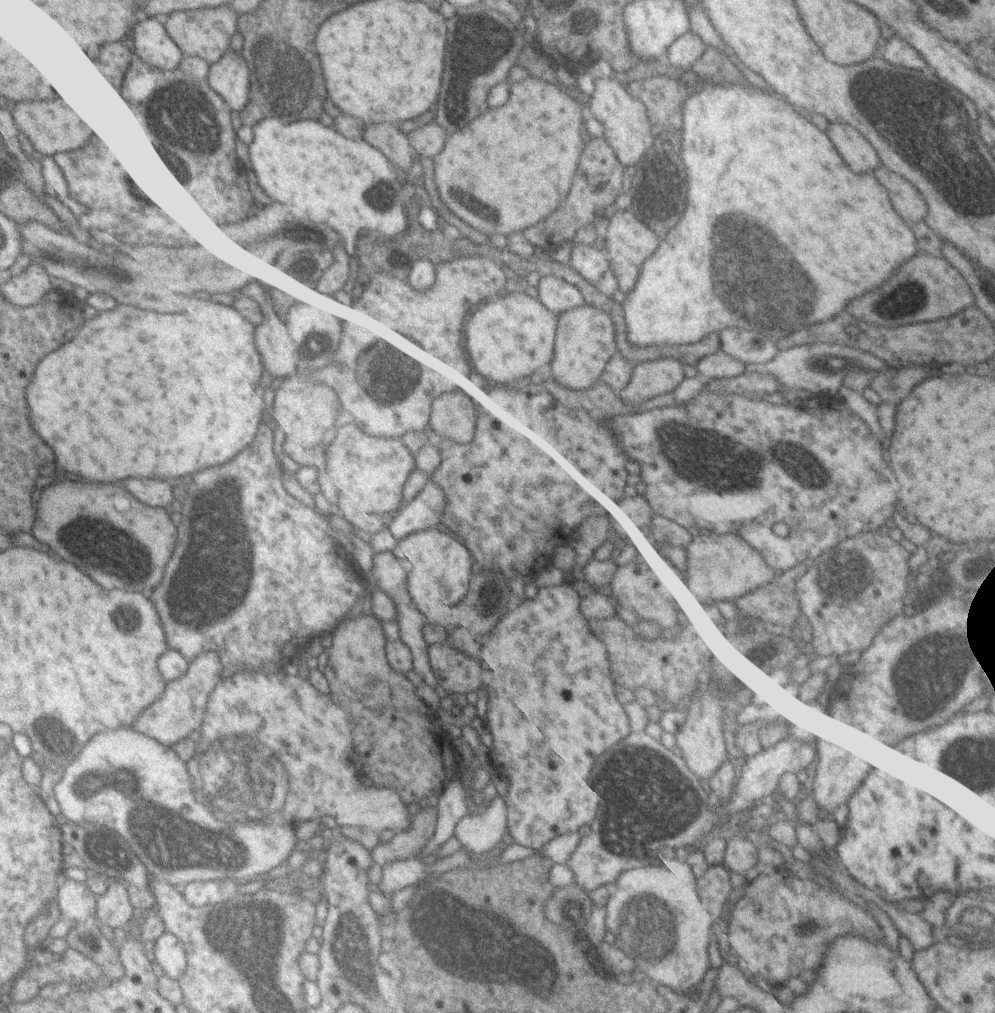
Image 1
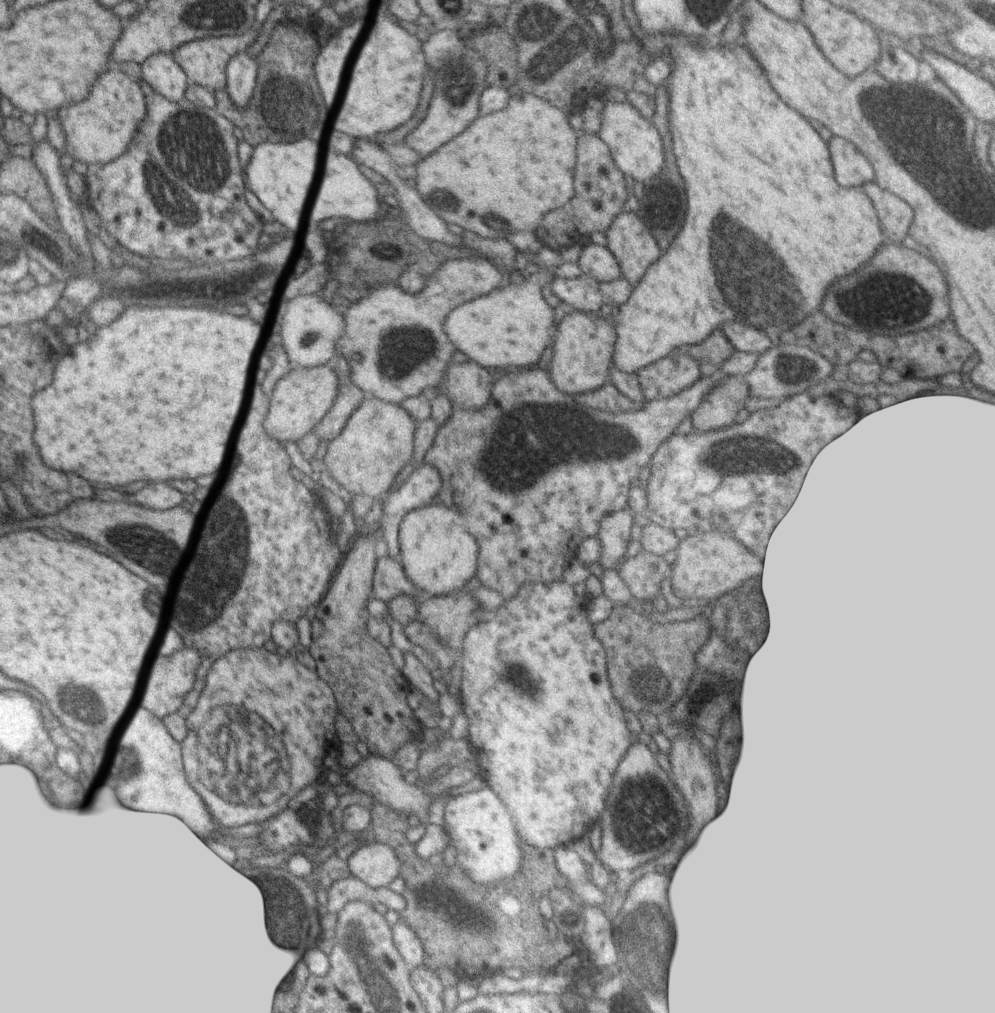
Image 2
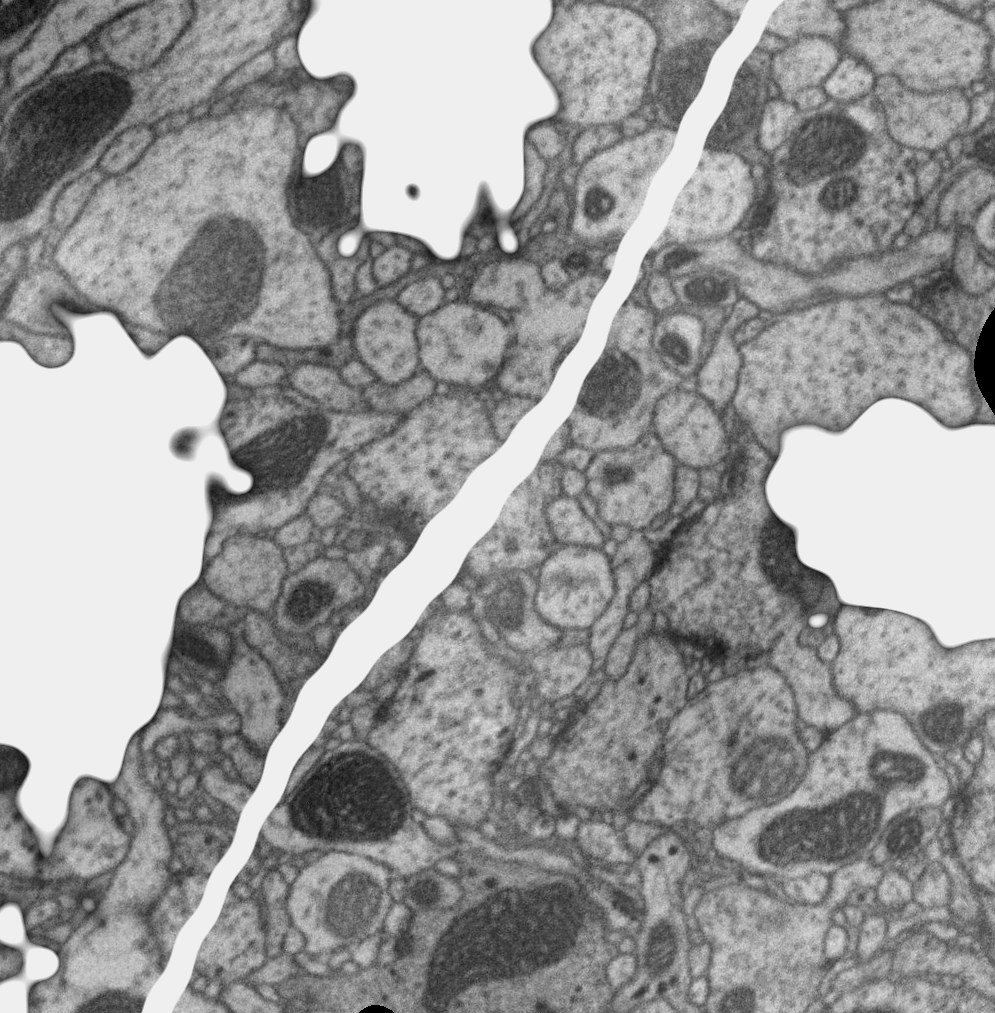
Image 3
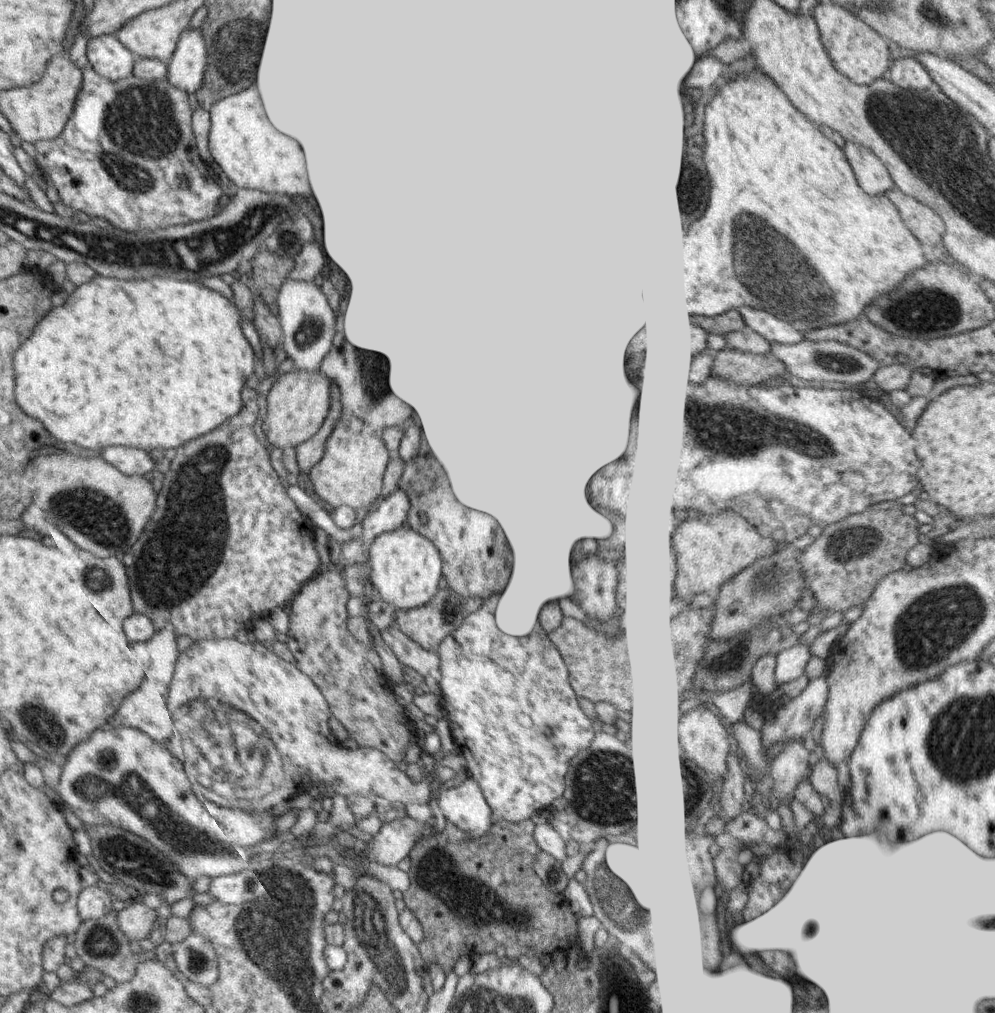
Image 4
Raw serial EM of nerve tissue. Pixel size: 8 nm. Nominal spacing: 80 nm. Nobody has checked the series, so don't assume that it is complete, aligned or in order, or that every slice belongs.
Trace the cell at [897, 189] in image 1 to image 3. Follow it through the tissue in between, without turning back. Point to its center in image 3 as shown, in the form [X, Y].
[72, 199]

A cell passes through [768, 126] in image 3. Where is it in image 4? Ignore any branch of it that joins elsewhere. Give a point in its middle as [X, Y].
[188, 67]

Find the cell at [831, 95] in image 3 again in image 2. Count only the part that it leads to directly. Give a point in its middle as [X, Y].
[163, 74]

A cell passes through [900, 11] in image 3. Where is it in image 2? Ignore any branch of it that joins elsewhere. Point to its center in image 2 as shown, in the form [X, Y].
[51, 56]

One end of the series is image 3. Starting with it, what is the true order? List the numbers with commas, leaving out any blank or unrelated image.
3, 1, 4, 2

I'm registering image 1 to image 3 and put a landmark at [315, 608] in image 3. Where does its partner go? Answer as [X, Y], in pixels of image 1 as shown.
[648, 618]

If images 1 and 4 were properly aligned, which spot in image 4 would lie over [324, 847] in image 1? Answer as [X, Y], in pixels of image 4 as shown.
[325, 820]

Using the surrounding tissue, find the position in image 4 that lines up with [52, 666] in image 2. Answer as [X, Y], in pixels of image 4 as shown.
[4, 676]

